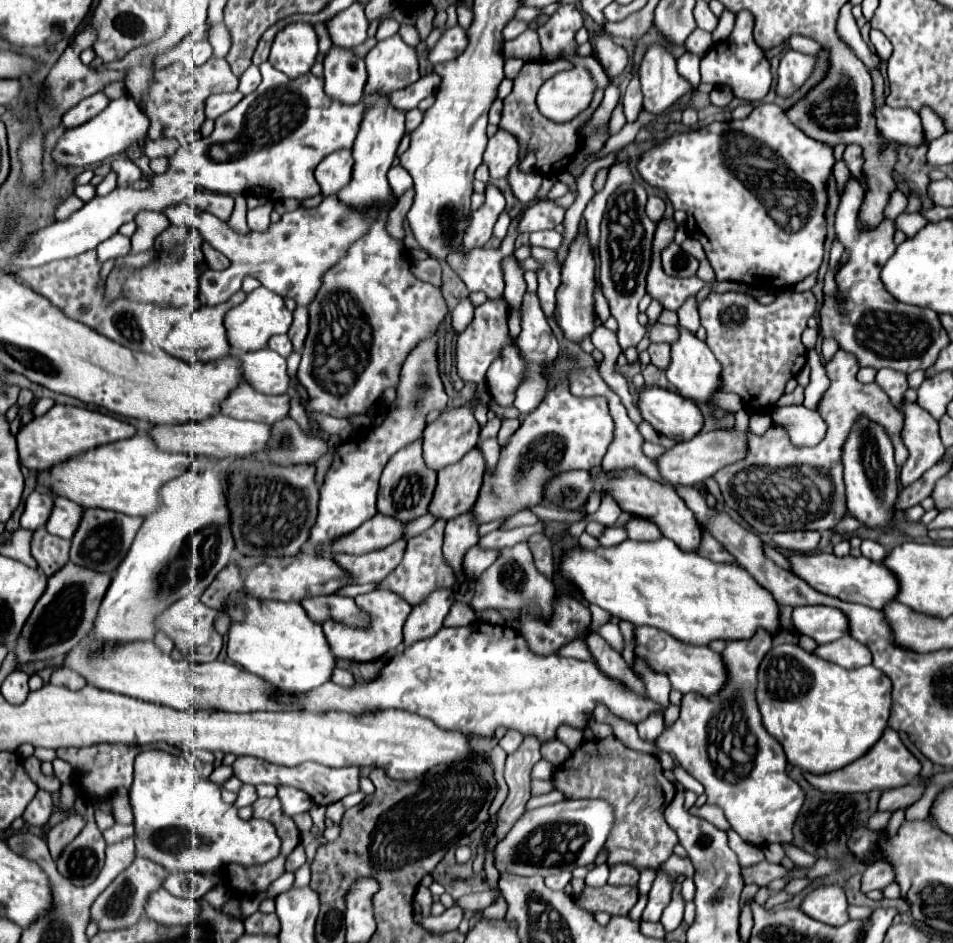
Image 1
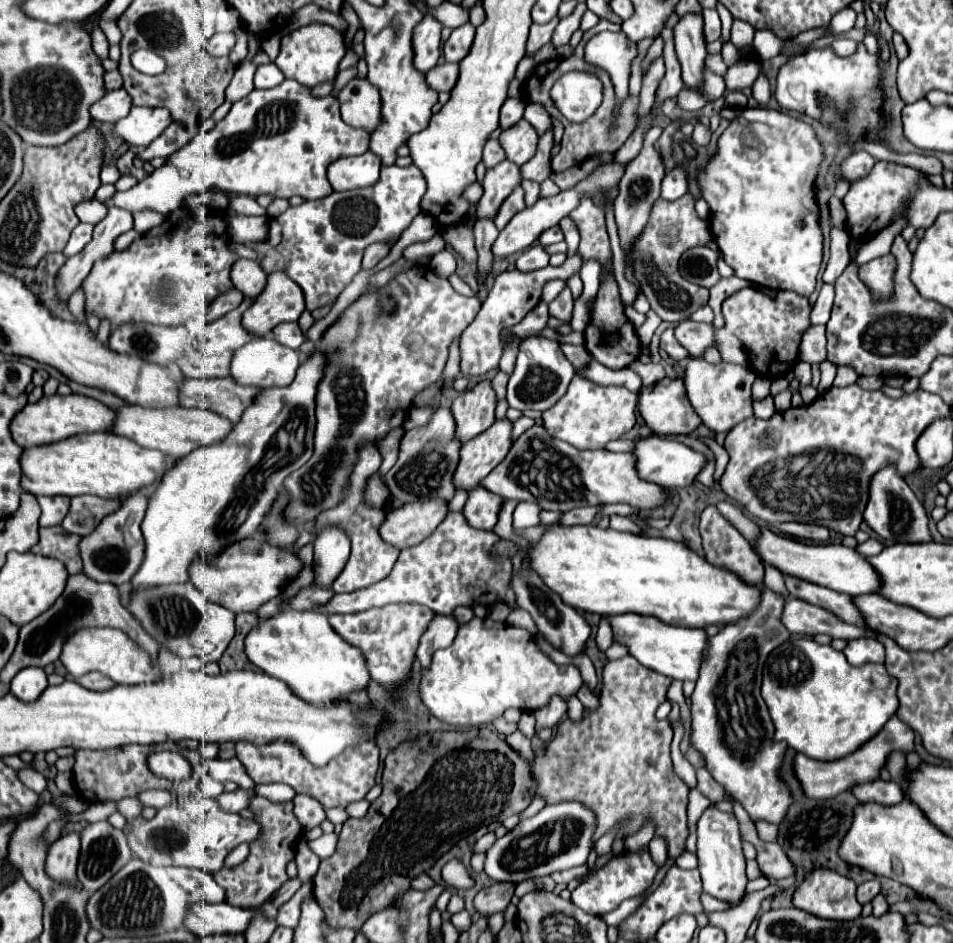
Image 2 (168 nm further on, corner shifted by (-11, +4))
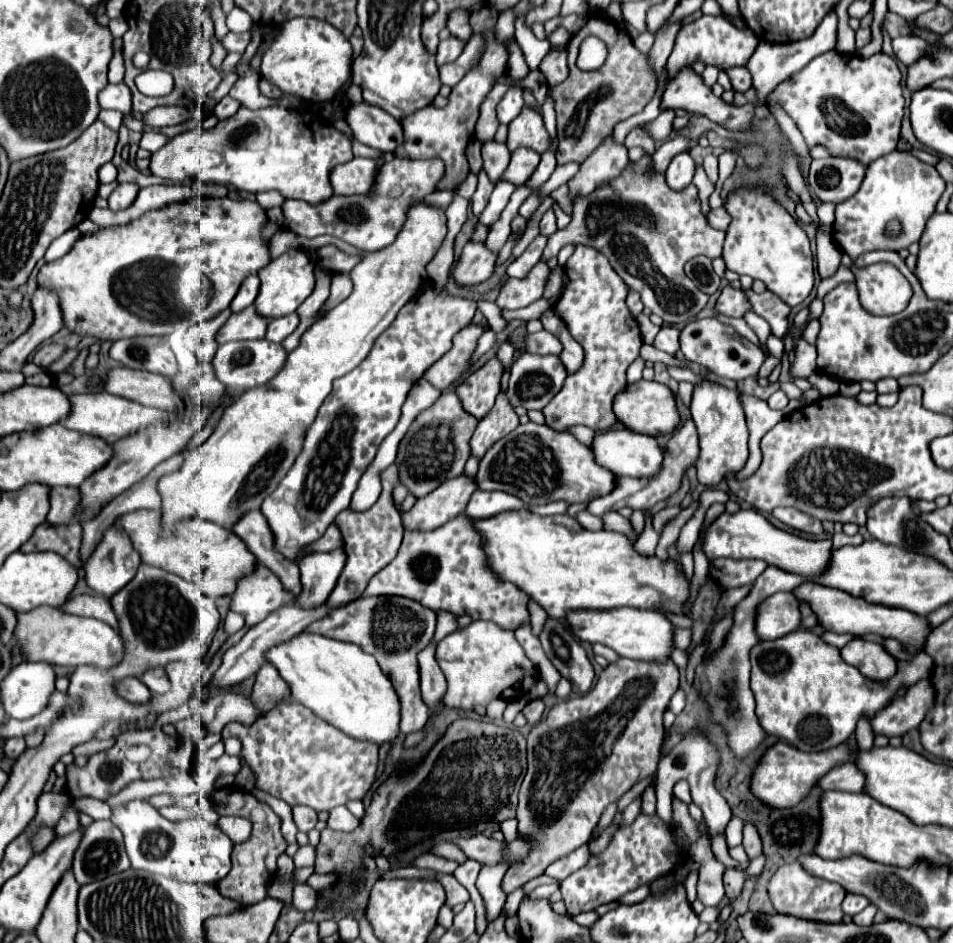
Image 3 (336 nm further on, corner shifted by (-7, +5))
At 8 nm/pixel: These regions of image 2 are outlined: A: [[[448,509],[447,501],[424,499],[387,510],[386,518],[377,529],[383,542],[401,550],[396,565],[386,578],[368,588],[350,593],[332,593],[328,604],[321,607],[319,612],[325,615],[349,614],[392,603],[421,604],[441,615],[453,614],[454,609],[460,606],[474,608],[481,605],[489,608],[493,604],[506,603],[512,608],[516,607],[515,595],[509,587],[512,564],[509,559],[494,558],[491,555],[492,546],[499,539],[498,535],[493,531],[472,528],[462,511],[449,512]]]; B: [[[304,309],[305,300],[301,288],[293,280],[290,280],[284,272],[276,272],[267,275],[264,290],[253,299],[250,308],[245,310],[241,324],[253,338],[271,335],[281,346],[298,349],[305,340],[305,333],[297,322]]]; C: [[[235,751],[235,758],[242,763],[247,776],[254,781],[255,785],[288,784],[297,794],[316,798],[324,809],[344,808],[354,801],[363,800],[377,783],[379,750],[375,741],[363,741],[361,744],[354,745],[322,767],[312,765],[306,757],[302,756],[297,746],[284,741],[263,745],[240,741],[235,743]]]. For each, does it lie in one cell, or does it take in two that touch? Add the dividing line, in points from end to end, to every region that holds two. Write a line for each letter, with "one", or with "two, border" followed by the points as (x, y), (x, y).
A: two, border (449, 512), (429, 535), (401, 551)
B: two, border (296, 322), (283, 321), (271, 331), (271, 334)
C: one

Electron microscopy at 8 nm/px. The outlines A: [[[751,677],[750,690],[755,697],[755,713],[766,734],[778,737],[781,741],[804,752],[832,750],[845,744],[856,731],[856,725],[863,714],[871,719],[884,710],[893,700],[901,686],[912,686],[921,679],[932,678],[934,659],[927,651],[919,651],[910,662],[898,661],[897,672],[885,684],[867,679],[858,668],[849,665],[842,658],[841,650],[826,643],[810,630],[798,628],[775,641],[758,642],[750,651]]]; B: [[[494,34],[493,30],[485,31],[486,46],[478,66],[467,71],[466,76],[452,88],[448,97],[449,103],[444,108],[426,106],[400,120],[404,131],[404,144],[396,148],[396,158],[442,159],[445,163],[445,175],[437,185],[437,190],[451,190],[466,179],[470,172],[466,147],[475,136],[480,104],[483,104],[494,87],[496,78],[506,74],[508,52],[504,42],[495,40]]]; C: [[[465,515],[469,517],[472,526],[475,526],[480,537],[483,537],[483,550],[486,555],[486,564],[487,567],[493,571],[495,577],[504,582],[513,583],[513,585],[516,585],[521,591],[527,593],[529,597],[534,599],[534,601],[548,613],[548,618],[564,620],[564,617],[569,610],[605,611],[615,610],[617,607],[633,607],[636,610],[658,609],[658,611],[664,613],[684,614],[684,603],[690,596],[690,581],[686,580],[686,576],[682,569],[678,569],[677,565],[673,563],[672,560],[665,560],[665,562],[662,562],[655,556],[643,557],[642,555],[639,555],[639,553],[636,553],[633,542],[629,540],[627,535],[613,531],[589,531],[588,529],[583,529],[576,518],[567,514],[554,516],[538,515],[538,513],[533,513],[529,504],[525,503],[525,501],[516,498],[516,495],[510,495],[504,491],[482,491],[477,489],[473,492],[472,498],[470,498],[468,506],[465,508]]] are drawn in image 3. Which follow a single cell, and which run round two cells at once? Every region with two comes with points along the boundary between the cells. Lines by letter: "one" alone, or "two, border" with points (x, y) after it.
A: one
B: one
C: two, border (529, 509), (503, 510), (485, 518), (470, 519)

